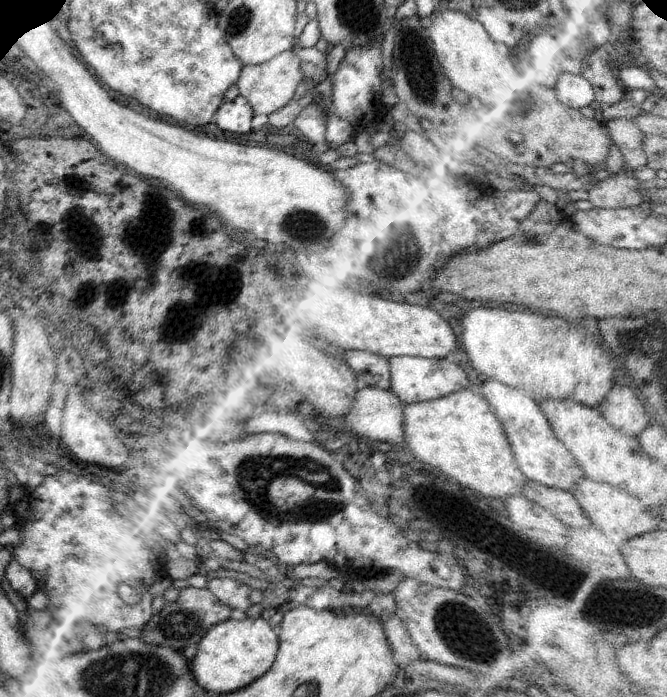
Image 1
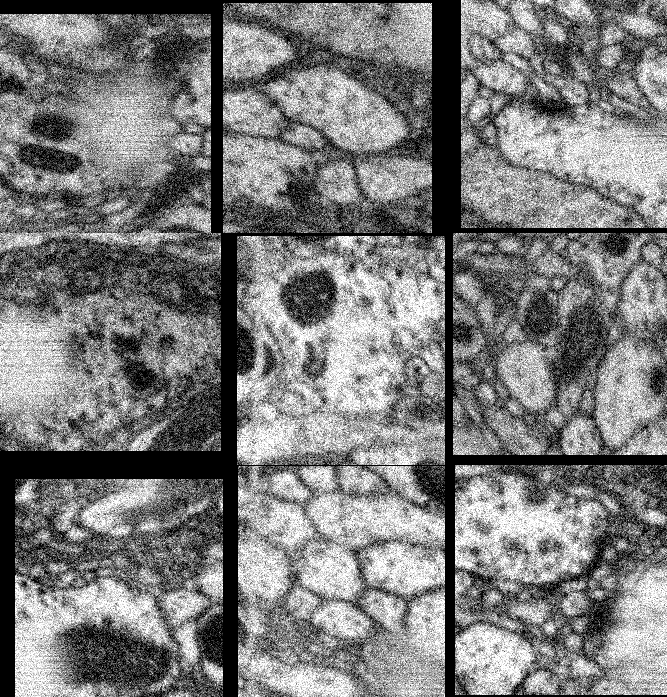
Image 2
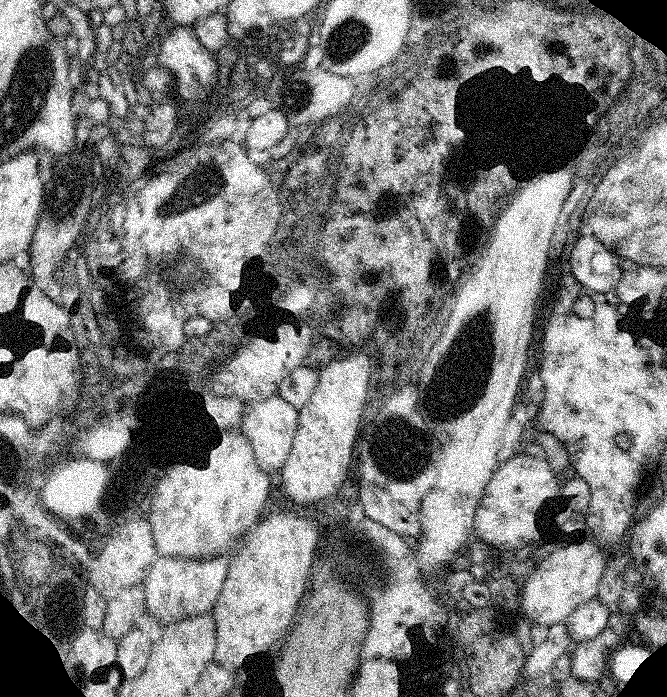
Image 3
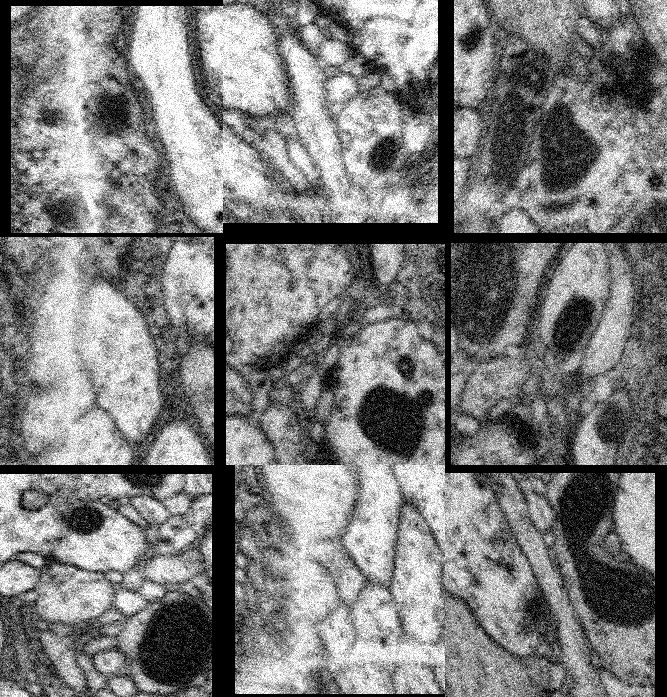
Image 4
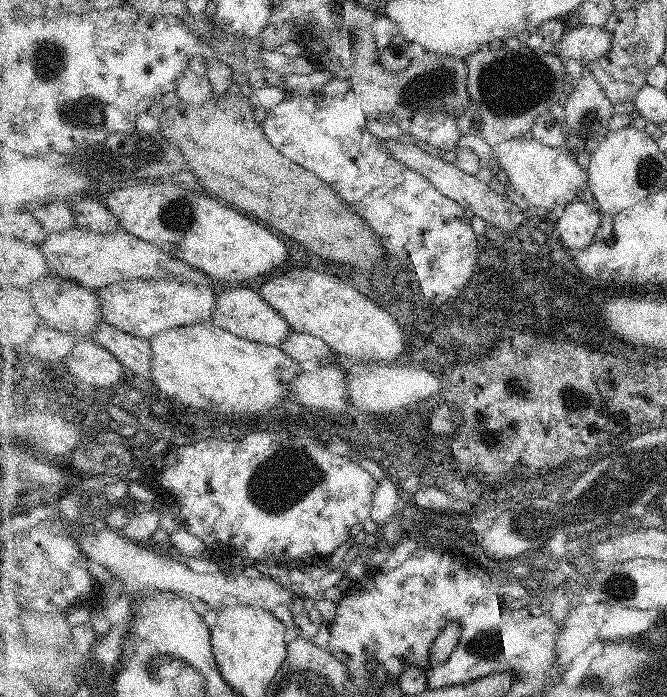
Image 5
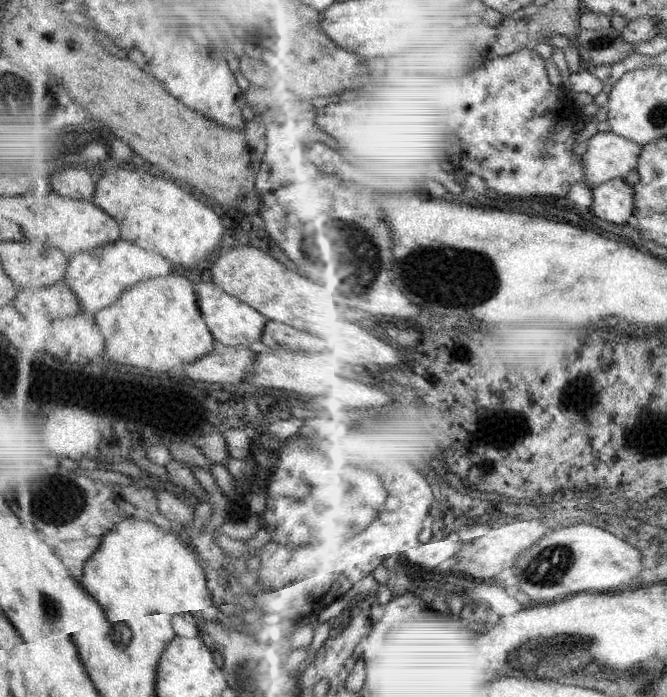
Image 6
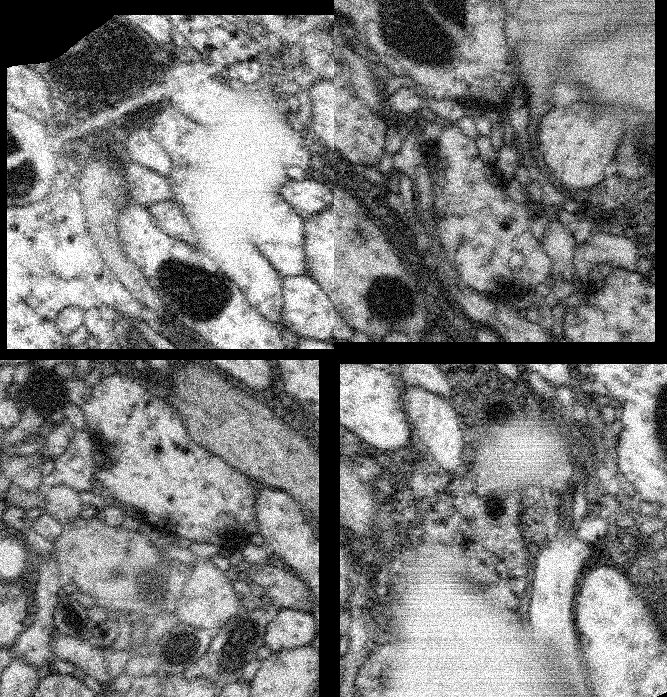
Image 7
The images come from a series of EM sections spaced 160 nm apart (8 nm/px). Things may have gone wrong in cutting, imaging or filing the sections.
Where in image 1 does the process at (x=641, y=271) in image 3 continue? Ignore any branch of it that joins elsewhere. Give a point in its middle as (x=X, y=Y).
(x=269, y=87)

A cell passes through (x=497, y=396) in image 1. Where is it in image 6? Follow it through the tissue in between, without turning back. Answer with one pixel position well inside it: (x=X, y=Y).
(x=100, y=278)

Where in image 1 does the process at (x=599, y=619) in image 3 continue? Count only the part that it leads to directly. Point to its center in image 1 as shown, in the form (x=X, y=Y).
(x=574, y=91)

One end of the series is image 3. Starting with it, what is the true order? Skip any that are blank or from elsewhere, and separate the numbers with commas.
3, 6, 1, 4, 5, 2, 7

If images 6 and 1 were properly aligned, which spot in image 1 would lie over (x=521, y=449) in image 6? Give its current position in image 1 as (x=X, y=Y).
(x=152, y=333)

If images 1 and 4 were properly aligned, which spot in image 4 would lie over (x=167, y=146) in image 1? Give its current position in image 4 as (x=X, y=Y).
(x=175, y=78)

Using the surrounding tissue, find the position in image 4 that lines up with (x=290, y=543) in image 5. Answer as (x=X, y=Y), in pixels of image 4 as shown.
(x=339, y=396)

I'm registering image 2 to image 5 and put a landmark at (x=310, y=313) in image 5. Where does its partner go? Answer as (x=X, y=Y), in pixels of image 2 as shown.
(x=301, y=103)

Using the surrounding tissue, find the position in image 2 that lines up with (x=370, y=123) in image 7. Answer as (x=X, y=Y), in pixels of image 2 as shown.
(x=137, y=58)

